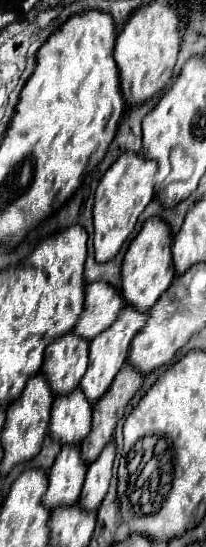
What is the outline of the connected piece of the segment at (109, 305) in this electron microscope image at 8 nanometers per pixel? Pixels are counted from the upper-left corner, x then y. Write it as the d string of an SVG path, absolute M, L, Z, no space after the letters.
M92 282L86 286L84 310L74 326L74 334L92 340L104 332L118 316L124 306L122 294L108 282Z

